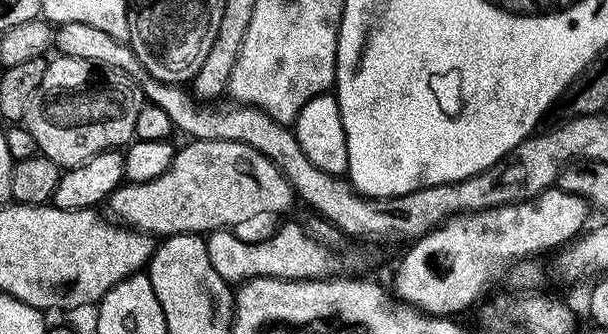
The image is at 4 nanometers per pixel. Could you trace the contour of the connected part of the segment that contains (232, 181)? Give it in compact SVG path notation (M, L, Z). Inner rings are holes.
M196 141L185 142L183 149L175 152L172 163L164 175L148 179L144 183L123 183L108 198L109 216L139 234L155 233L155 238L170 237L173 233L200 233L209 235L216 229L234 229L246 225L274 209L274 177L276 170L272 159L248 143L235 141Z

